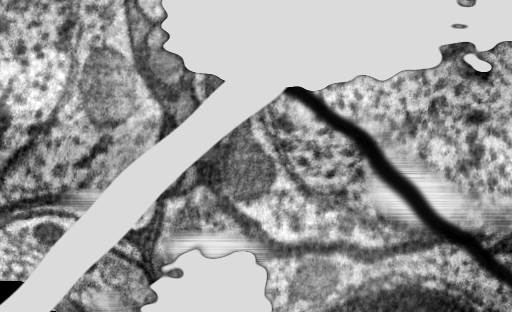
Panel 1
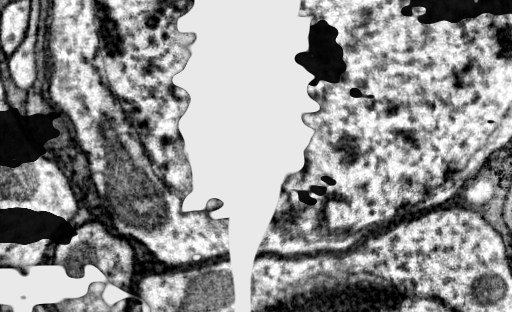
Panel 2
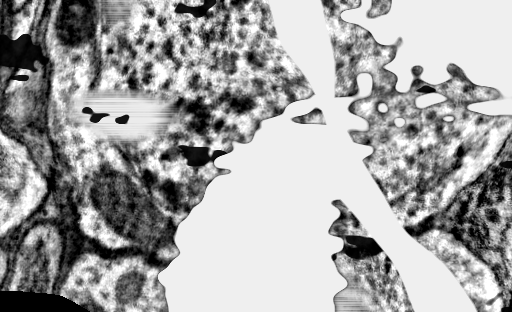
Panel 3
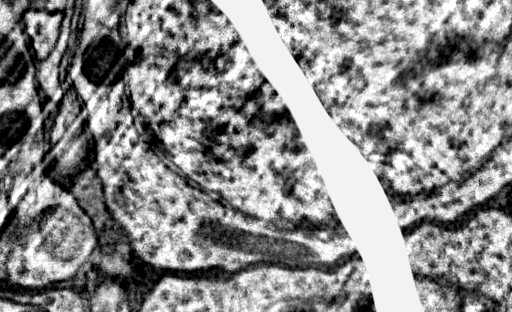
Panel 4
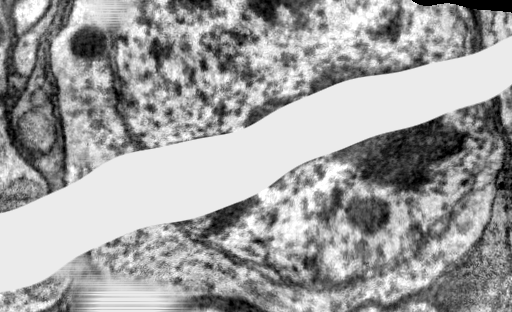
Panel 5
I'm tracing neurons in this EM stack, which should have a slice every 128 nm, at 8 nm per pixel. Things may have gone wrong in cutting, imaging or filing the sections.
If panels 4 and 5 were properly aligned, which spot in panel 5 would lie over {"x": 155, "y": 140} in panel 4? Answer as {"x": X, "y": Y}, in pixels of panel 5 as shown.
{"x": 137, "y": 122}

